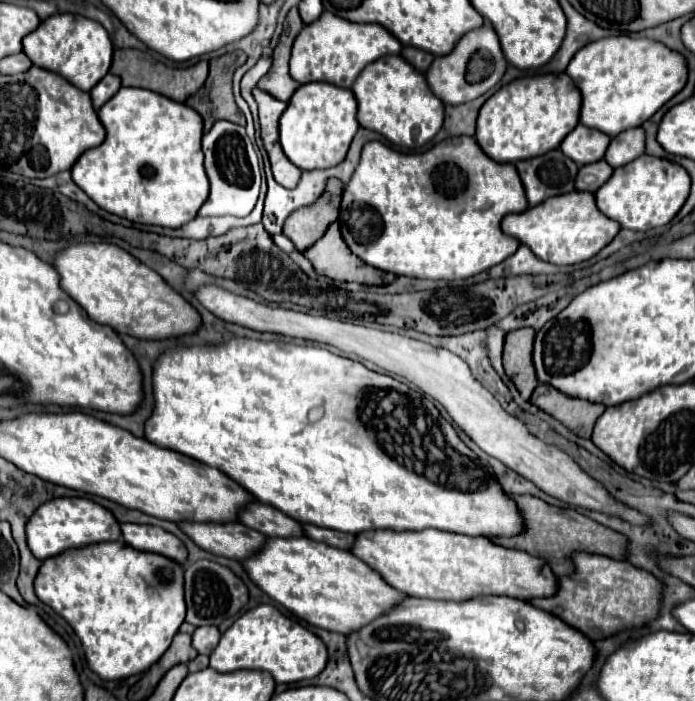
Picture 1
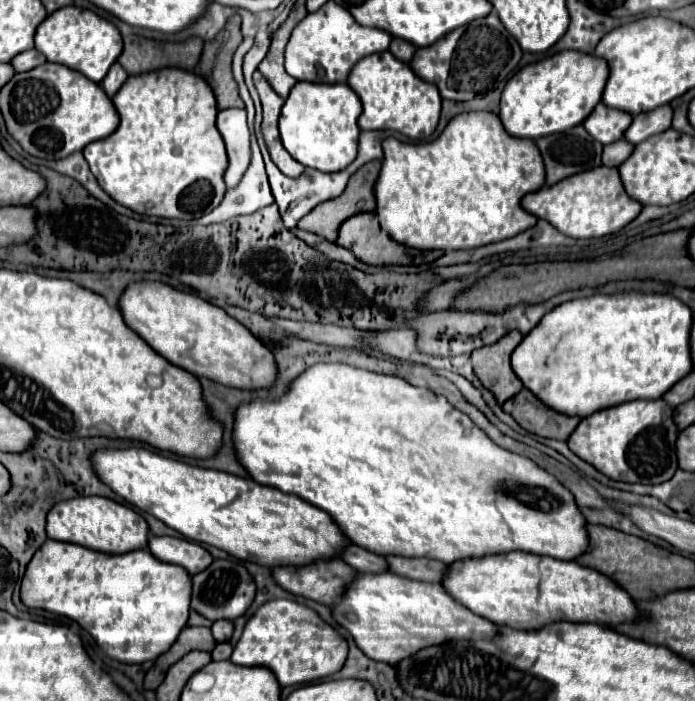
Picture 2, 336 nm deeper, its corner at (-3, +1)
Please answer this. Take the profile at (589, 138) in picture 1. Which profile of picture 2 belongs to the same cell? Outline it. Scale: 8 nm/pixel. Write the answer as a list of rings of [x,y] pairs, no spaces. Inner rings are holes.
[[[597,105],[593,113],[583,121],[583,127],[587,133],[599,141],[601,145],[615,143],[623,137],[625,129],[631,125],[631,119],[627,113],[617,113],[617,109],[605,109],[605,105]]]

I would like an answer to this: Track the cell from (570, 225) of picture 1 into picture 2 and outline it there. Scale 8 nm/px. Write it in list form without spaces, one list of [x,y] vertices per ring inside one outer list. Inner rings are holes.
[[[597,167],[593,171],[577,173],[553,187],[543,187],[537,193],[529,193],[523,197],[521,207],[531,215],[549,221],[559,233],[573,239],[597,239],[603,235],[611,235],[631,223],[641,211],[641,205],[637,205],[637,201],[625,197],[625,189],[621,189],[617,169],[609,167]]]

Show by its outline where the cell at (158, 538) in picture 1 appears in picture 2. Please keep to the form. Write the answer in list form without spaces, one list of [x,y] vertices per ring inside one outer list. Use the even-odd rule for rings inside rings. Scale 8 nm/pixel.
[[[169,535],[151,537],[149,549],[159,561],[181,565],[191,575],[205,569],[213,561],[211,553],[207,549],[203,549],[199,543],[179,539],[179,537],[169,537]]]

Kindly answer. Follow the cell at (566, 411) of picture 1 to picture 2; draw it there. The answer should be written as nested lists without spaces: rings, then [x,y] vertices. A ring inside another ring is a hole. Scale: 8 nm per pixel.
[[[521,389],[515,397],[505,401],[503,411],[513,415],[513,419],[527,431],[559,441],[567,441],[581,421],[581,417],[563,415],[547,407],[529,389]]]

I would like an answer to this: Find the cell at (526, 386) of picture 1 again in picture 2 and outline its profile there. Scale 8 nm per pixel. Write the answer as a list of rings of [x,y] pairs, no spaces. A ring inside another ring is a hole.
[[[513,331],[501,337],[501,341],[471,353],[471,365],[475,369],[475,375],[489,391],[495,393],[499,405],[517,395],[523,387],[523,383],[511,369],[511,353],[521,343],[521,339],[523,335]]]

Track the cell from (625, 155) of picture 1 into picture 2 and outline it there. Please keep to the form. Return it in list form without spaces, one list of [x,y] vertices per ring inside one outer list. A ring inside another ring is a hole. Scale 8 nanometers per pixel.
[[[669,105],[657,107],[649,113],[639,113],[637,117],[633,117],[633,123],[625,131],[623,139],[631,145],[639,145],[641,141],[649,139],[651,135],[667,131],[671,127],[671,117],[673,117],[673,109]]]

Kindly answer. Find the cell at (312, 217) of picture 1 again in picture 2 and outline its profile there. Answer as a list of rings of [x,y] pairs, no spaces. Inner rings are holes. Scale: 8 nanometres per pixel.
[[[371,161],[367,165],[363,165],[357,173],[353,173],[353,177],[349,179],[345,191],[341,193],[341,197],[335,197],[335,199],[329,199],[329,201],[323,201],[321,205],[317,205],[317,209],[313,209],[311,213],[307,213],[299,223],[297,227],[303,229],[303,231],[309,231],[309,233],[315,233],[315,235],[321,235],[325,237],[327,241],[335,241],[337,239],[337,229],[339,225],[353,217],[353,215],[359,215],[359,213],[371,213],[375,209],[375,201],[373,201],[373,185],[377,181],[377,175],[379,175],[379,167],[381,161]]]

